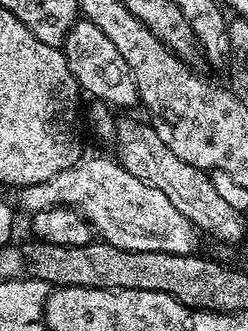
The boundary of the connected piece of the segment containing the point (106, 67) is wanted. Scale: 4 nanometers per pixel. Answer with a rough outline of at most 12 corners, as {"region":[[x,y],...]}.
{"region":[[84,18],[60,50],[79,88],[114,109],[139,102],[116,45]]}

